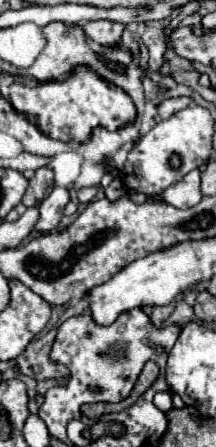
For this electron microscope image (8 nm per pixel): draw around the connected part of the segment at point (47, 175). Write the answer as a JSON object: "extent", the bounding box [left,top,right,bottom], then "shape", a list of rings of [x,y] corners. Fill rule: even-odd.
{"extent":[22,168,54,206],"shape":[[[40,168],[36,170],[36,174],[30,178],[28,182],[28,188],[26,188],[26,194],[22,198],[22,204],[24,206],[38,206],[46,194],[50,194],[50,190],[54,188],[54,174],[50,168]]]}

